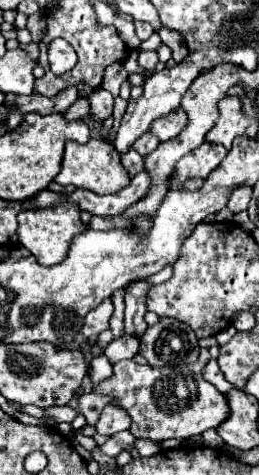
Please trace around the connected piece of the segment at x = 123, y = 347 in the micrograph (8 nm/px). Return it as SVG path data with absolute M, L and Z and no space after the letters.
M123 334L121 338L115 338L107 348L105 348L105 356L109 358L111 364L119 362L119 360L127 360L133 358L139 350L139 336L135 334Z

